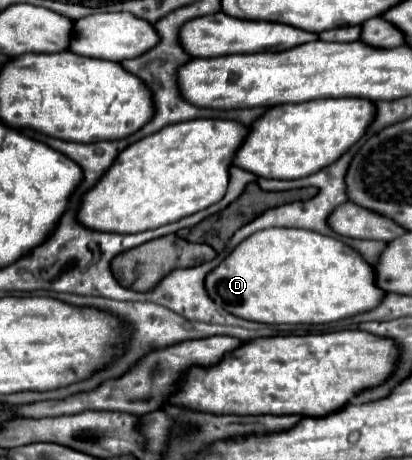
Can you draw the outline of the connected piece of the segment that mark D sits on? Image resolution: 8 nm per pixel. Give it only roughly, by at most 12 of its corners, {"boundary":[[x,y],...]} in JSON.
{"boundary":[[270,228],[206,276],[226,312],[326,324],[384,298],[332,236]]}

